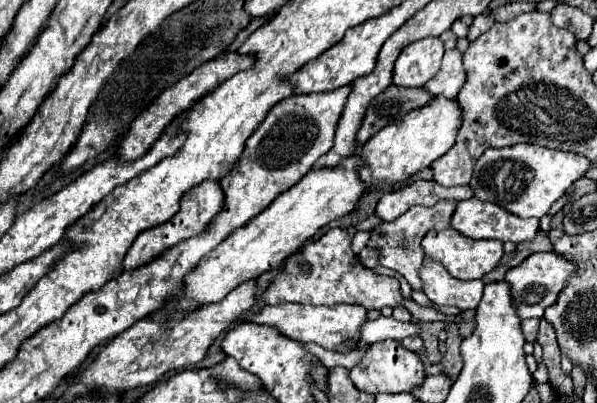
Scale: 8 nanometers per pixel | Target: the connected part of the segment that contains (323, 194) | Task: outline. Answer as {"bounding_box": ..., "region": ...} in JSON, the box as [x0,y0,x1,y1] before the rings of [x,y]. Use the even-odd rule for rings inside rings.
{"bounding_box":[176,156,364,310],"region":[[[352,156],[340,162],[336,168],[310,170],[304,180],[294,184],[284,196],[278,196],[260,216],[254,216],[246,226],[232,232],[222,244],[206,254],[194,272],[184,280],[184,292],[176,296],[182,310],[196,308],[196,304],[220,302],[232,288],[240,282],[260,276],[276,268],[286,256],[294,254],[308,238],[312,238],[318,228],[328,222],[348,214],[364,192],[364,184],[358,178],[360,158]]]}

